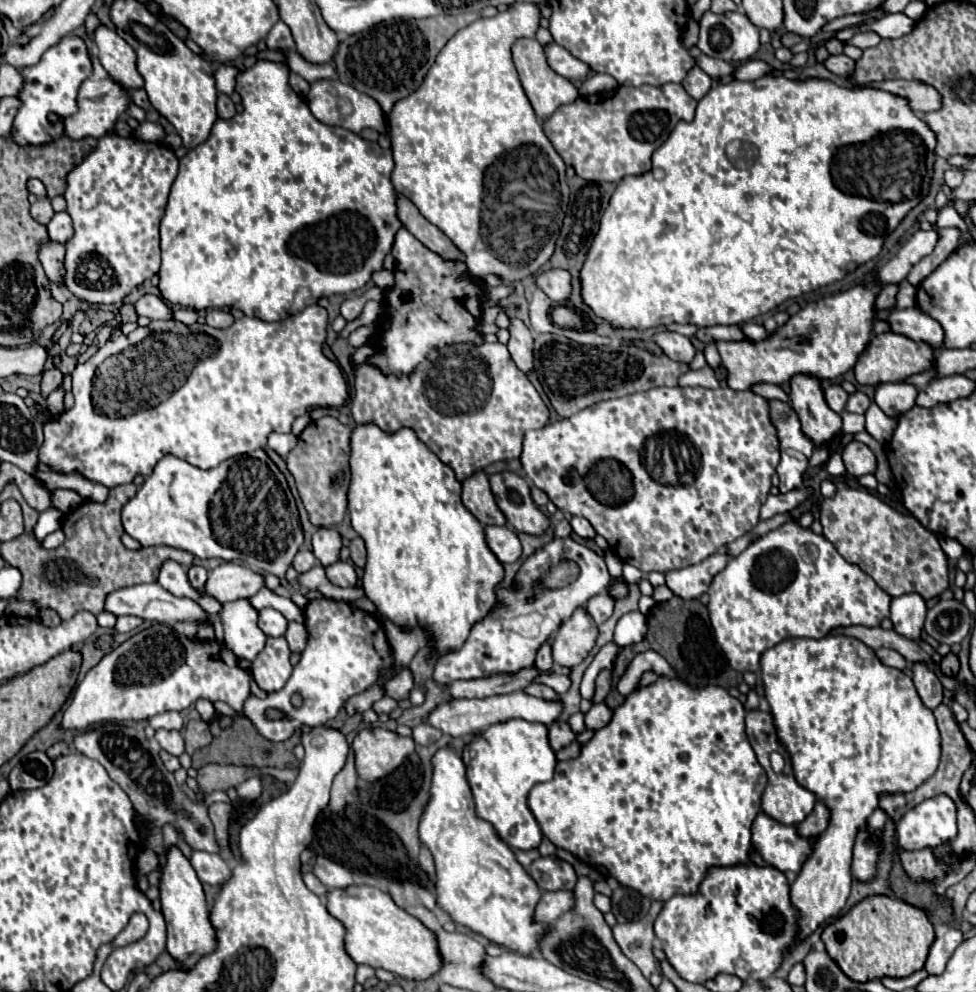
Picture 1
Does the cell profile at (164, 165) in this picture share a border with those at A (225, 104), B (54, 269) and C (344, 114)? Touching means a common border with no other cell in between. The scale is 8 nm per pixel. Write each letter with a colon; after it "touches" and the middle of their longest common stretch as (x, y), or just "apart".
A: apart
B: touches (63, 266)
C: apart

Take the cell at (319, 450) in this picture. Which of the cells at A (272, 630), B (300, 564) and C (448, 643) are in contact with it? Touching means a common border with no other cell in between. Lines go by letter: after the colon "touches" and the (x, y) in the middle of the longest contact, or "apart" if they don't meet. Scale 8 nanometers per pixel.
A: apart
B: apart
C: touches (349, 469)

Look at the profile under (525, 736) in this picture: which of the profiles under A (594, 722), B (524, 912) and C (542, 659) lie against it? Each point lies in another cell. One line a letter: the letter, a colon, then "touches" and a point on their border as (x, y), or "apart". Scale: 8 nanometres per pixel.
A: apart
B: touches (475, 806)
C: apart

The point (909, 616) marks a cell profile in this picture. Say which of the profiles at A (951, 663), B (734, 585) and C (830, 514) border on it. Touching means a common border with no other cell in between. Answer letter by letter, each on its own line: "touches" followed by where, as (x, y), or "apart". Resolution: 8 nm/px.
A: apart
B: touches (889, 607)
C: touches (911, 592)

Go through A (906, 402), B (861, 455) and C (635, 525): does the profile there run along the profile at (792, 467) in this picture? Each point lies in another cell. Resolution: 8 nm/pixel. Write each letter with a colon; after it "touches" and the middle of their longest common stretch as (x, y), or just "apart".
A: apart
B: apart
C: touches (775, 433)

